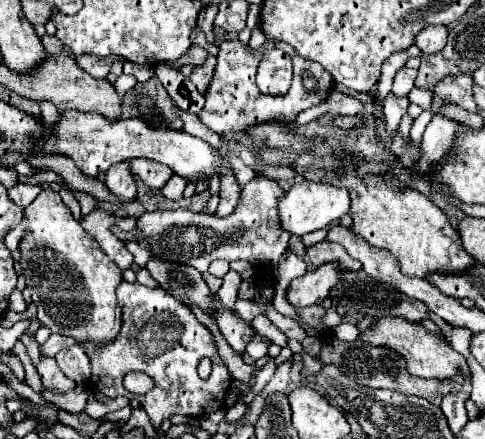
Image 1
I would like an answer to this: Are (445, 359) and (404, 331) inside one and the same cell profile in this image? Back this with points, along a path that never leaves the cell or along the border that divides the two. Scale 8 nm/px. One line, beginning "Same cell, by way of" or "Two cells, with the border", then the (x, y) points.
Same cell, by way of (423, 352)

